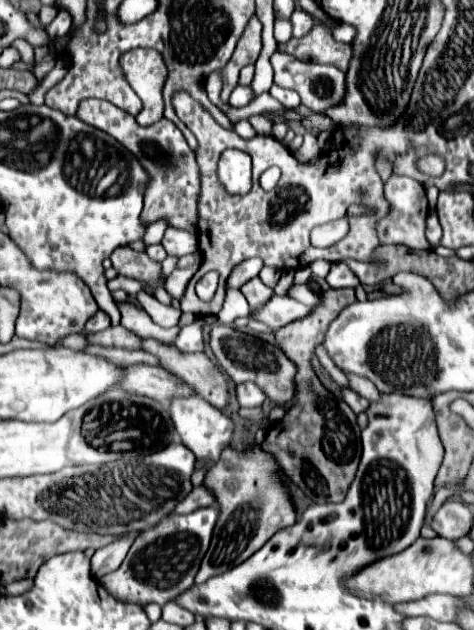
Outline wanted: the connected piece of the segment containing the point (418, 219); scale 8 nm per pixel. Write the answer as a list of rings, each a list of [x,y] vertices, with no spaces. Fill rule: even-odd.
[[[392,174],[383,185],[386,200],[390,202],[390,213],[386,221],[378,221],[376,230],[382,244],[404,244],[414,250],[428,250],[430,244],[424,236],[426,216],[428,216],[428,200],[424,194],[424,186],[408,176]]]

